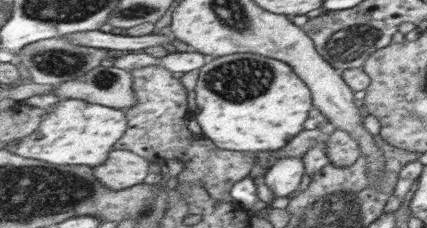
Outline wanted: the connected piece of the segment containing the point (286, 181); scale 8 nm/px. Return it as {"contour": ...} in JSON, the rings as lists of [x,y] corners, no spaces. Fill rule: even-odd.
{"contour":[[[281,158],[267,169],[261,182],[274,194],[274,198],[287,197],[287,192],[295,190],[304,174],[302,158]]]}

